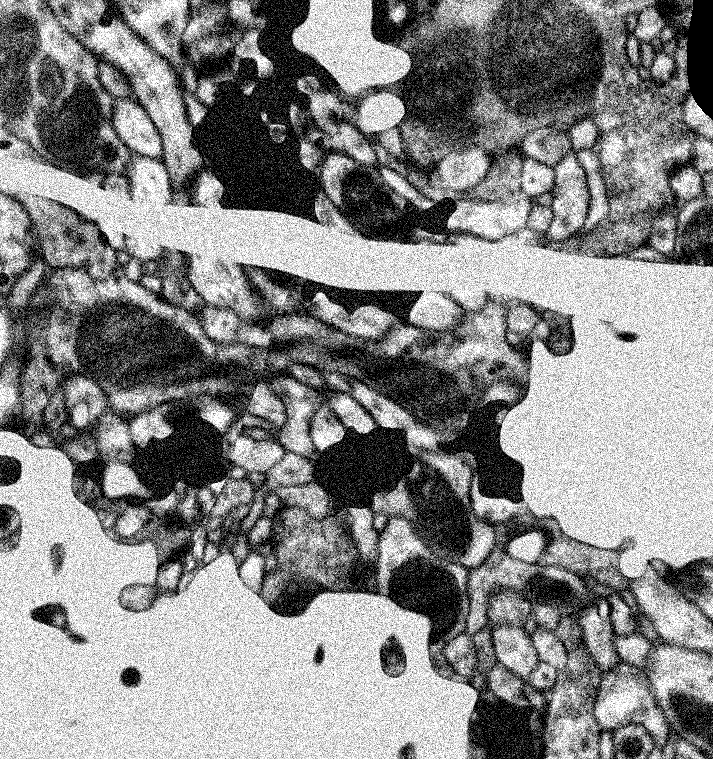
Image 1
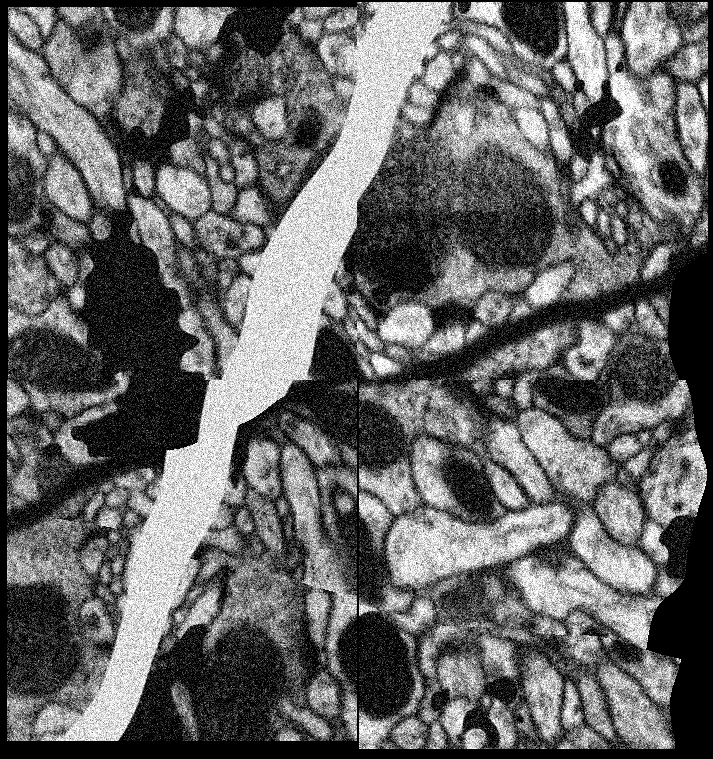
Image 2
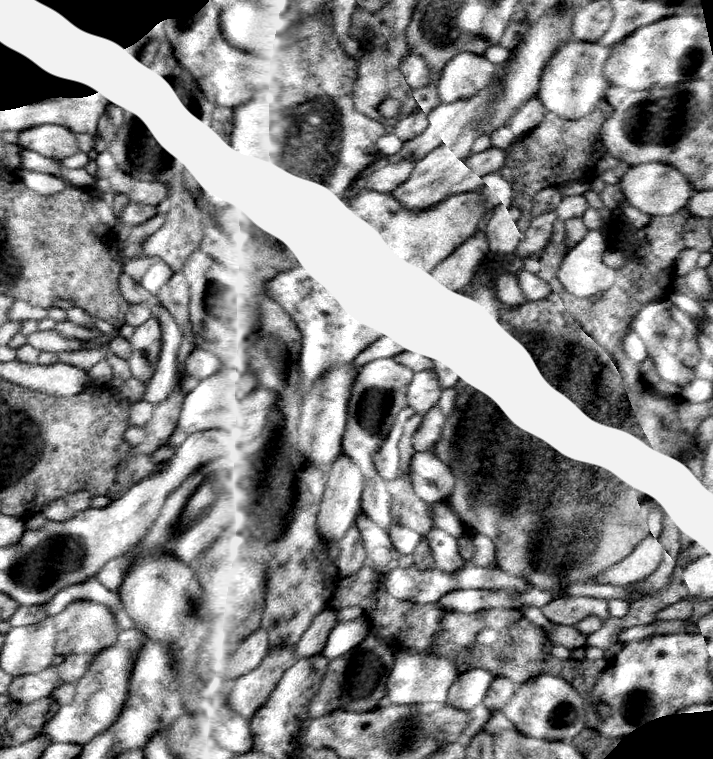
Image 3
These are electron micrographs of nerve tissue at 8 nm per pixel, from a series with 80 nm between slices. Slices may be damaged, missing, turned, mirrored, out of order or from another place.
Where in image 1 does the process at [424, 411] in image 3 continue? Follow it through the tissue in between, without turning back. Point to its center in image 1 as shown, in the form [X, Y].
[347, 139]

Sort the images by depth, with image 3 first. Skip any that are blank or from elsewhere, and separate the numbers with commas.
3, 2, 1

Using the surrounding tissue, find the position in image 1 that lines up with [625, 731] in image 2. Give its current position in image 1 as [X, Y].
[684, 643]

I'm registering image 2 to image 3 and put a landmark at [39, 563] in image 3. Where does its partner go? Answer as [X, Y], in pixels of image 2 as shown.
[376, 677]

